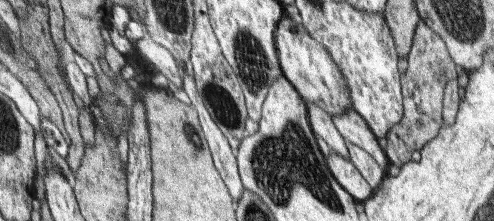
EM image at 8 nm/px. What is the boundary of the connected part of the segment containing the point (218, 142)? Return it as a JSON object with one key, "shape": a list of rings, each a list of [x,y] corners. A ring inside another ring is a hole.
{"shape":[[[189,63],[185,64],[183,90],[188,94],[199,116],[208,147],[211,148],[211,154],[213,154],[214,165],[221,178],[225,180],[227,188],[229,188],[228,191],[231,192],[230,195],[233,197],[233,202],[237,202],[237,198],[243,192],[243,186],[241,186],[241,180],[239,180],[236,154],[228,144],[227,138],[216,125],[216,122],[211,118],[201,96],[199,96],[195,76]]]}

